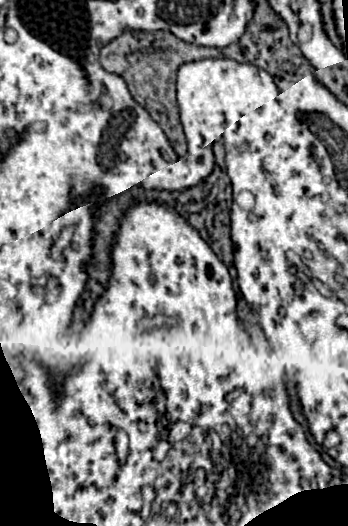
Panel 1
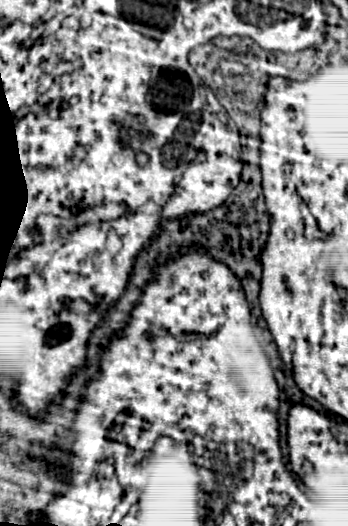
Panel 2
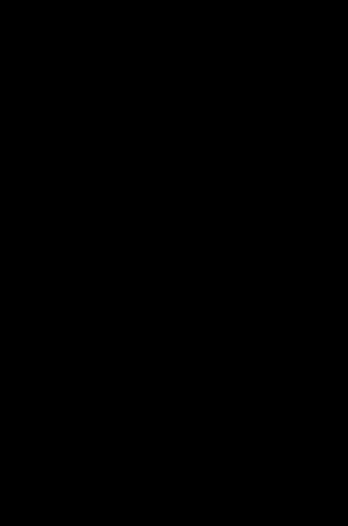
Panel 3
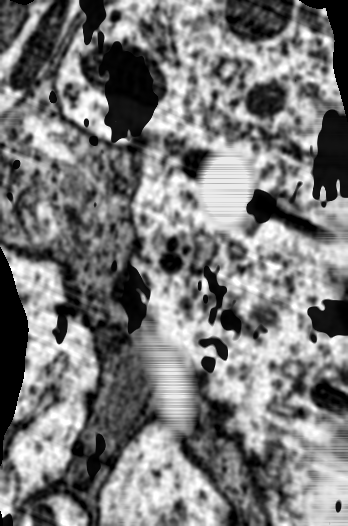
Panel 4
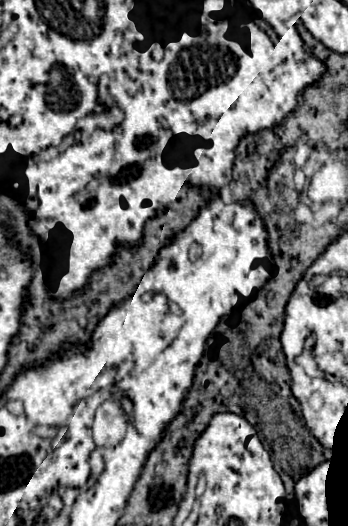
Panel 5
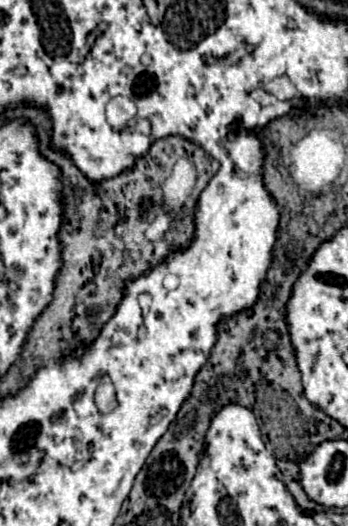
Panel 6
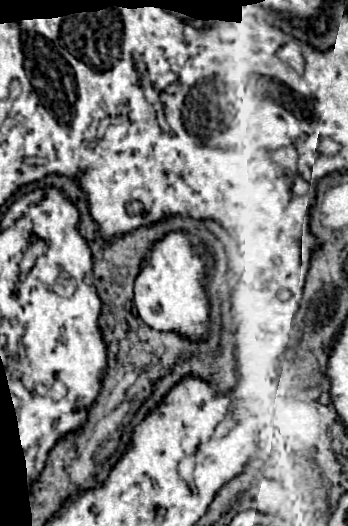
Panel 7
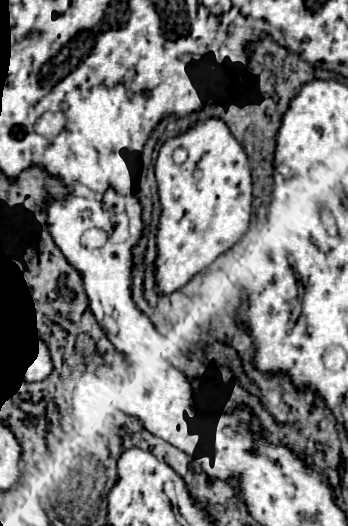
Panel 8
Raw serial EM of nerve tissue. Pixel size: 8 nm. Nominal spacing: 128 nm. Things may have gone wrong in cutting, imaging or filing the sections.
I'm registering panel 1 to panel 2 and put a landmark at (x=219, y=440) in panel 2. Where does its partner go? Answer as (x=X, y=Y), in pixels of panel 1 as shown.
(x=246, y=429)

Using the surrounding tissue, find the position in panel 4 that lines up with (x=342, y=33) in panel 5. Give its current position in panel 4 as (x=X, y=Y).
(x=4, y=73)

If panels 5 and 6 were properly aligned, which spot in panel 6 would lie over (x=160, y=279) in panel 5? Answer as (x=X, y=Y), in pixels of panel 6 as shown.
(x=149, y=257)

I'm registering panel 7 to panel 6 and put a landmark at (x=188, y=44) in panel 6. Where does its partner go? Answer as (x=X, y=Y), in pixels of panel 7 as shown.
(x=203, y=139)

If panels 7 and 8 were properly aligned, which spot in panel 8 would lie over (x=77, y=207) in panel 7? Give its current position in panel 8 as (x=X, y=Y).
(x=305, y=116)

